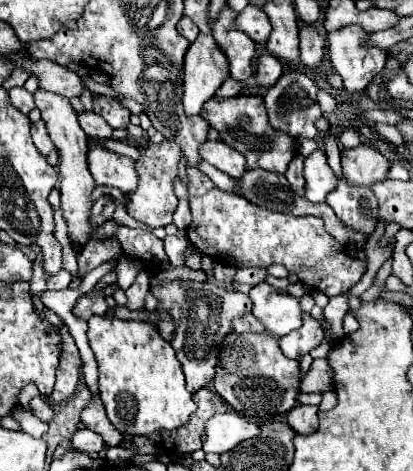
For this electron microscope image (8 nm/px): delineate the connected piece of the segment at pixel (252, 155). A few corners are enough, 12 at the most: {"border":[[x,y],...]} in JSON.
{"border":[[211,97],[201,117],[245,155],[283,173],[295,139],[279,137],[263,97]]}

